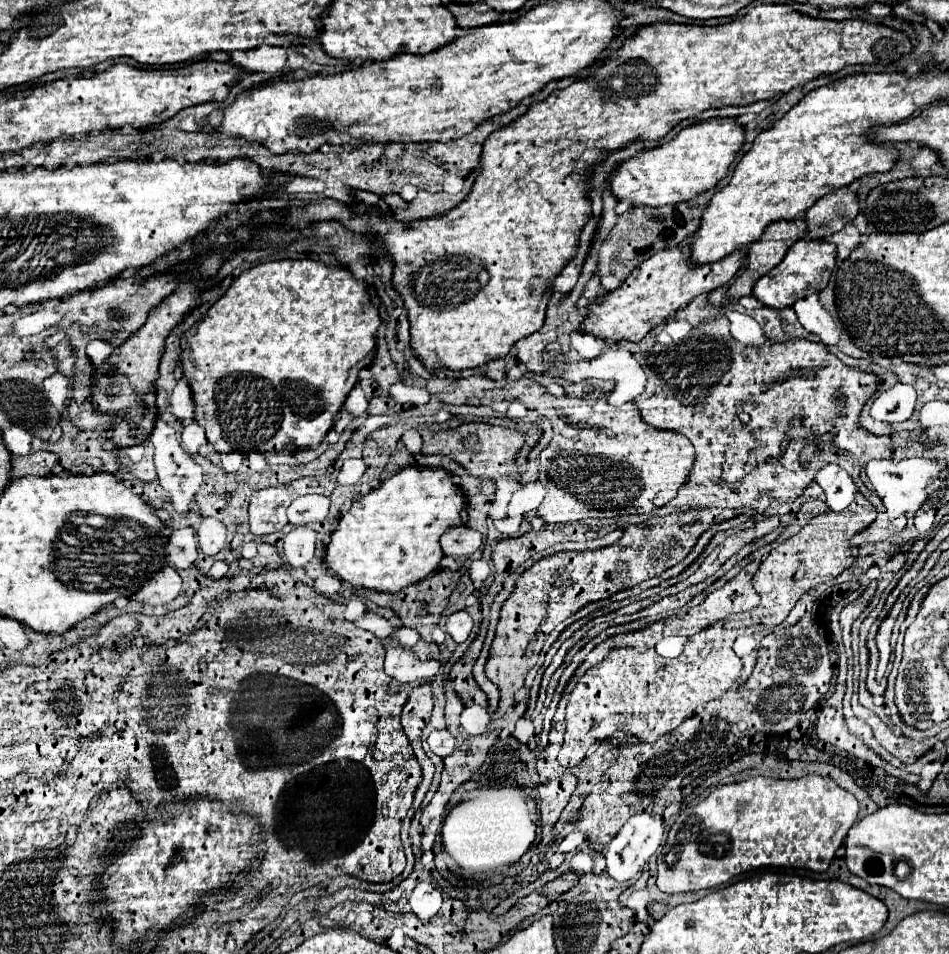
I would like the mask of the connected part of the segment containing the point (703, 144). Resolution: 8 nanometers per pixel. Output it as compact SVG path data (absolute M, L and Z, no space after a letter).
M712 118L700 124L692 124L676 134L668 144L652 150L642 150L638 156L618 164L610 178L610 188L618 200L632 204L664 206L676 202L688 202L694 196L712 190L722 178L726 178L734 156L744 144L744 126L734 118Z

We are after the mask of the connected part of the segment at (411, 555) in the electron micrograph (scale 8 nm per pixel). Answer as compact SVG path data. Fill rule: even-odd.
M406 466L392 478L382 482L378 488L374 488L370 494L356 500L352 508L340 518L332 534L332 540L326 548L328 568L344 582L378 592L400 592L410 584L418 584L418 580L438 570L440 560L444 558L440 536L448 528L462 524L460 512L464 510L464 506L464 494L452 482L452 474L448 470Z

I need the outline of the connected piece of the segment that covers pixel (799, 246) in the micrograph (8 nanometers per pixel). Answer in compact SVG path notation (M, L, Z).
M798 240L786 252L784 260L756 282L754 296L768 308L776 310L788 308L796 300L824 290L828 286L834 266L836 266L836 244L824 240Z

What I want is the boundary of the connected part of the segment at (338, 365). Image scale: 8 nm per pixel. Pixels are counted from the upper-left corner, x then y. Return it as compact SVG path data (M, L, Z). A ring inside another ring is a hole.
M278 260L254 266L242 272L228 292L208 310L206 318L190 328L182 336L182 370L184 378L192 388L192 396L196 400L196 422L204 428L208 442L214 444L216 452L282 452L282 450L302 450L316 448L328 430L334 426L334 418L340 412L348 392L358 382L358 372L370 366L372 350L376 348L376 334L382 320L378 308L370 302L370 294L362 280L356 280L352 272L344 266L328 266L318 260Z

